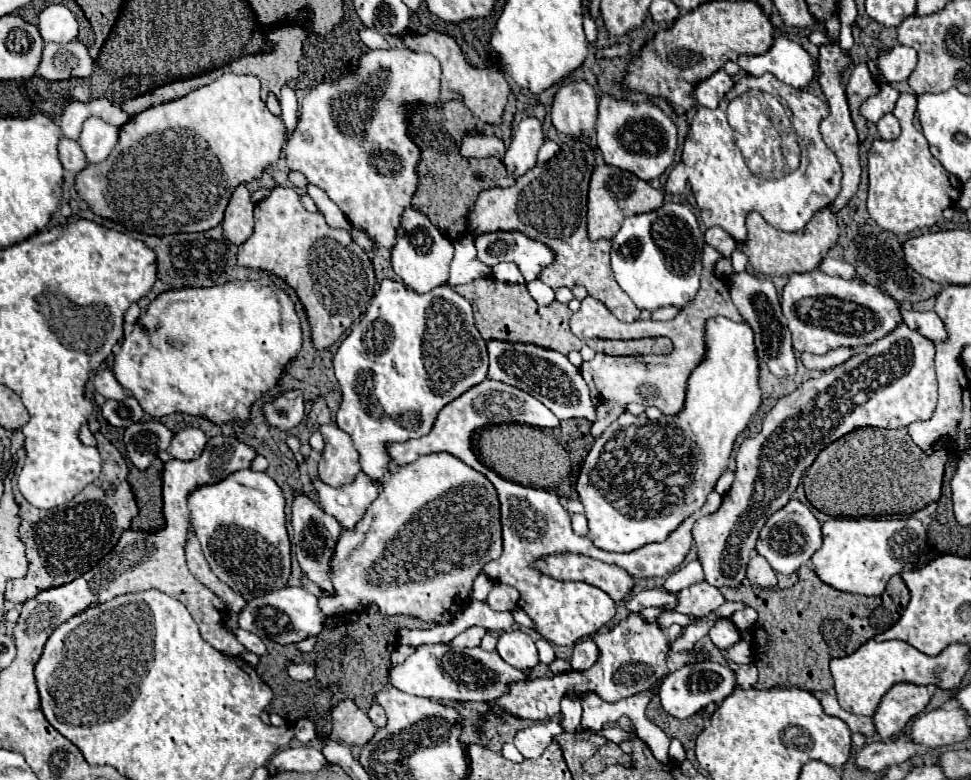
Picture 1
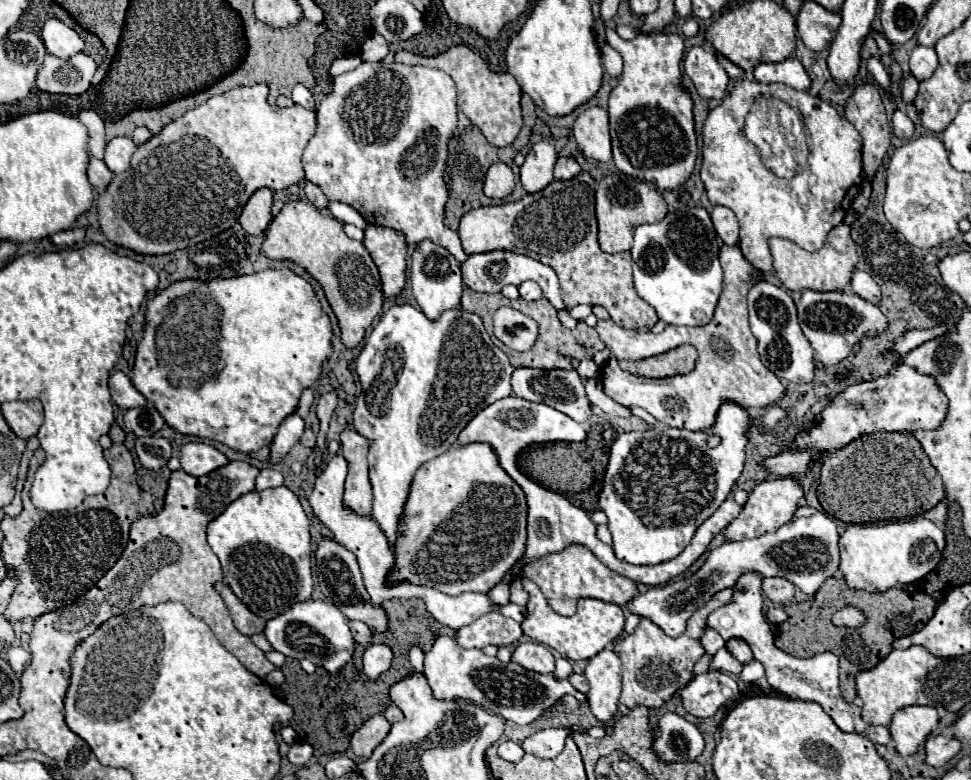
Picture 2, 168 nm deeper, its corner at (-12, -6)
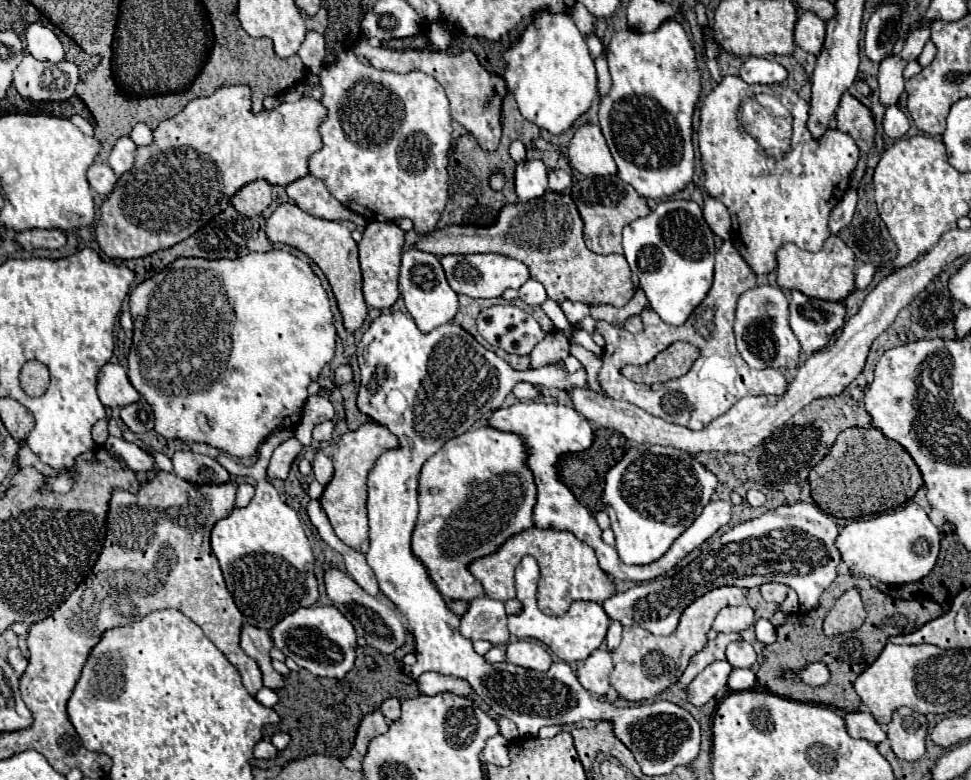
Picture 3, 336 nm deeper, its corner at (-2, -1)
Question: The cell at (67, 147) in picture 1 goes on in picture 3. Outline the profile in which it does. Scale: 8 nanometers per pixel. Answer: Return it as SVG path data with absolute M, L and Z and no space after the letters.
M92 163L92 167L88 169L88 183L96 193L106 197L110 195L116 183L116 177L114 177L114 171L106 163Z

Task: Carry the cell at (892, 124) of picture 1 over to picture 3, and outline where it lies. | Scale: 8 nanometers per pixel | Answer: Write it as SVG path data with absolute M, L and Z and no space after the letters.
M891 105L886 108L883 118L883 128L888 137L900 139L902 135L906 135L910 124L905 112L897 105Z

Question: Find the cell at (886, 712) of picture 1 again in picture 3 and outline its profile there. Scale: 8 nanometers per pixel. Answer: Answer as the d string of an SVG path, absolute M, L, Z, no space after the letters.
M900 707L894 711L892 721L886 725L888 741L898 759L916 761L924 755L928 721L922 713L912 711L908 707Z

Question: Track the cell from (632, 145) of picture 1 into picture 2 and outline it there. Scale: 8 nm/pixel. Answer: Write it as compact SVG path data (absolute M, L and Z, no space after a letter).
M606 30L608 44L622 56L624 74L618 86L612 90L608 100L610 114L610 136L614 162L620 172L646 180L658 190L678 190L692 174L698 158L696 134L694 134L694 116L692 116L692 98L682 86L680 62L684 56L684 38L680 34L638 34L634 40L622 40L616 30Z

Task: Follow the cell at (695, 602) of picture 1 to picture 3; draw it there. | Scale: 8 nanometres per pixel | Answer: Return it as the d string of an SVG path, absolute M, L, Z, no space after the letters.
M718 587L708 591L704 597L696 599L682 613L678 629L668 637L656 637L646 629L642 629L640 625L626 627L620 645L614 651L610 651L614 661L614 671L610 675L612 687L626 701L640 703L646 699L654 699L682 677L690 657L696 655L706 645L706 635L712 627L716 613L726 605L742 605L742 603L744 603L744 591L740 587Z

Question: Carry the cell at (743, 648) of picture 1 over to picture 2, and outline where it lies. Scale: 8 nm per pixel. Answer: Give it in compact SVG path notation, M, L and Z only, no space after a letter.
M758 660L748 662L748 664L744 666L744 670L740 672L740 678L742 678L744 682L748 682L748 684L758 682L760 678L764 678L764 668L762 668L762 664L758 664Z

